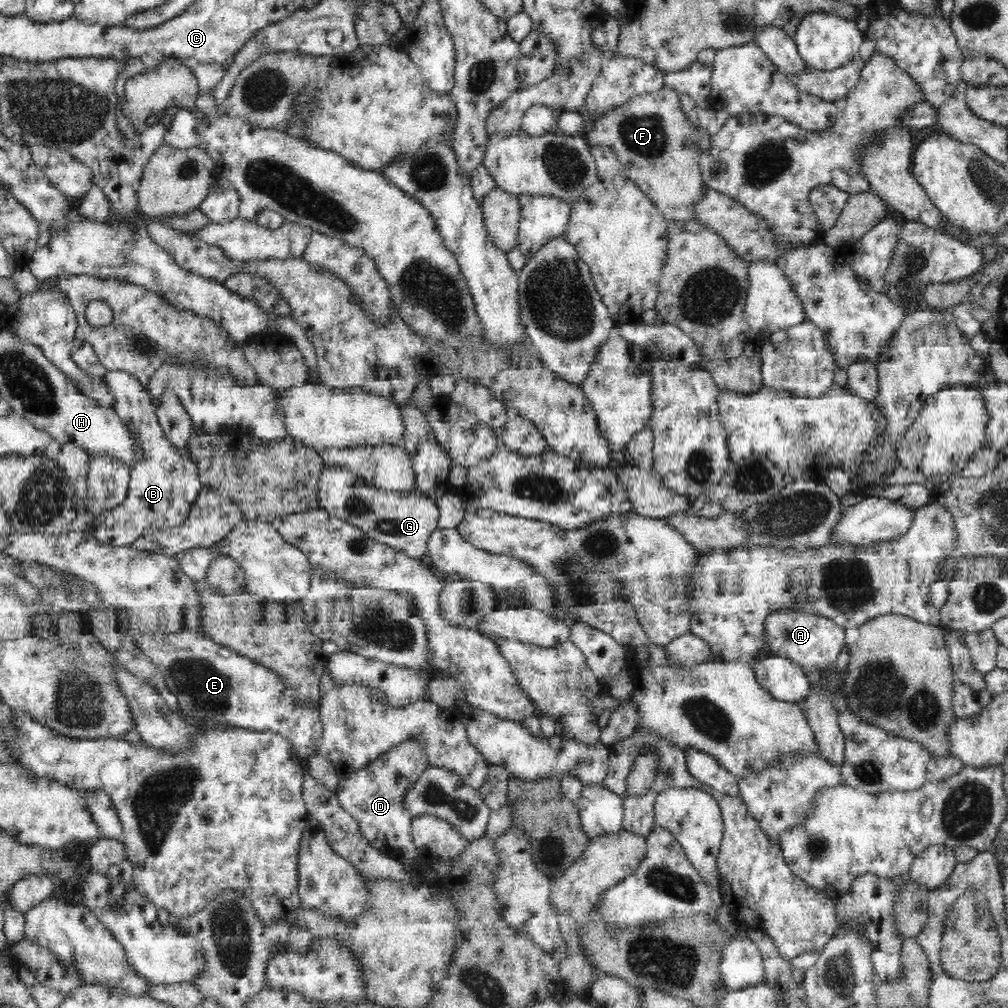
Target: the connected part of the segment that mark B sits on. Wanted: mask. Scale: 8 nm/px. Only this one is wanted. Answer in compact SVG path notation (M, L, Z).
M121 370L108 371L104 379L108 381L110 391L116 397L114 410L131 432L131 437L135 438L142 454L129 466L131 477L124 502L95 516L92 530L102 543L125 545L133 543L151 530L179 525L187 517L191 504L203 484L198 465L191 456L186 455L186 451L180 451L166 437L158 421L156 401L148 391L147 385L142 385L134 374Z

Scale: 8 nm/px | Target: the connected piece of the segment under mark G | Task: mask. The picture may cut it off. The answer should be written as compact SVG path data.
M328 466L323 472L320 480L320 490L318 490L319 508L360 527L366 535L374 537L374 540L382 541L384 544L389 544L402 552L406 552L406 554L416 560L424 560L427 540L430 538L430 533L434 532L434 529L438 527L440 520L440 509L438 508L437 500L428 495L428 493L418 492L415 486L409 491L393 491L374 487L362 479L361 482L354 480L354 484L348 486L346 482L338 480L340 478L340 476L336 476L338 472L340 470L336 468L336 472L334 472L332 466Z

